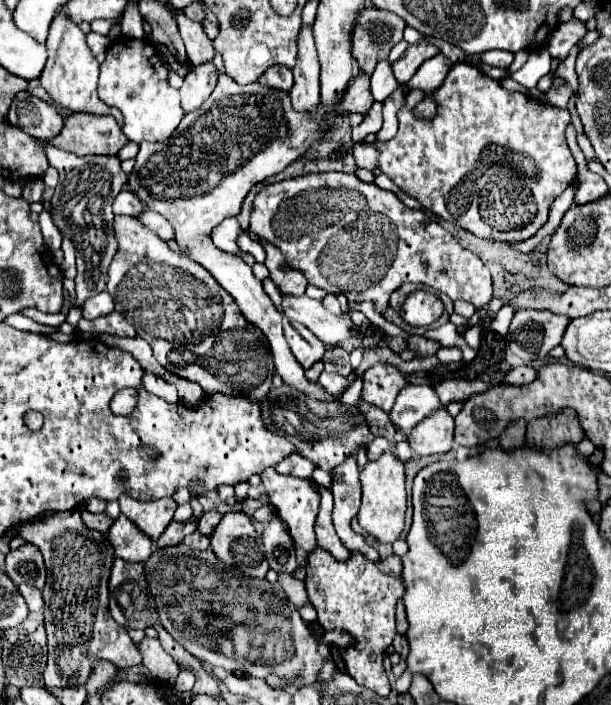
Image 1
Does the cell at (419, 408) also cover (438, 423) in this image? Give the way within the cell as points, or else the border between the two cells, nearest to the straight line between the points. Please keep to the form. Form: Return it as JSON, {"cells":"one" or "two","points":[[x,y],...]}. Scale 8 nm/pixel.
{"cells":"two","points":[[406,436],[424,418],[429,417],[430,414],[443,407]]}

